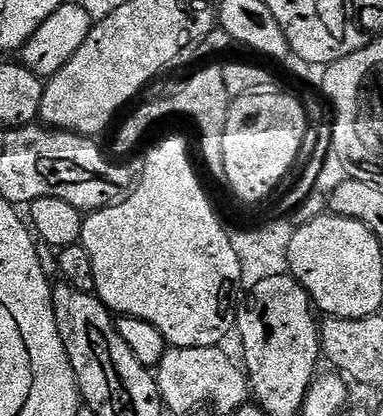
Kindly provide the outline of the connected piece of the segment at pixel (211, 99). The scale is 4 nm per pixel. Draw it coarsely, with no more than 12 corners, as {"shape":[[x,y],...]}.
{"shape":[[222,66],[198,70],[171,98],[142,106],[118,130],[126,154],[153,122],[191,118],[219,180],[230,103]]}

